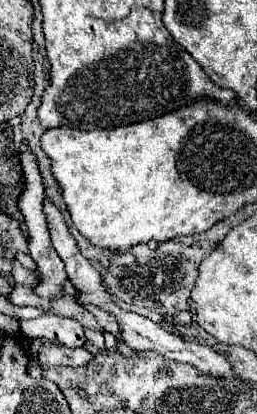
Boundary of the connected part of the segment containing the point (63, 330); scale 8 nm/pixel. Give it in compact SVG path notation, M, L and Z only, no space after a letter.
M43 314L33 320L19 322L21 332L29 338L47 338L59 340L69 348L82 347L86 341L82 325L73 318L63 318L57 314Z

